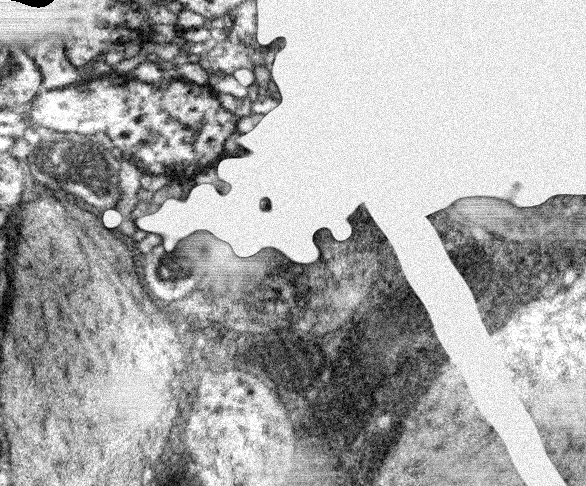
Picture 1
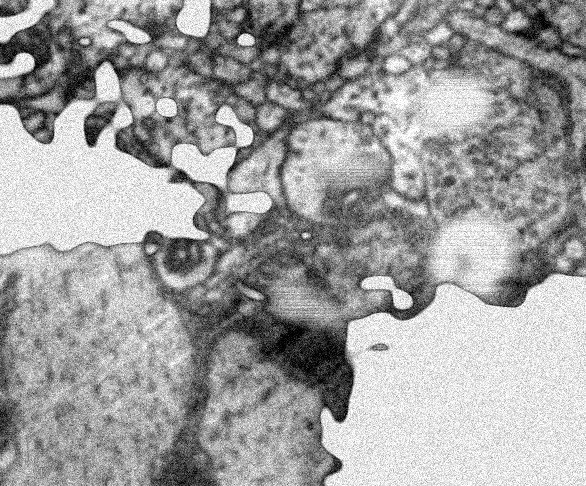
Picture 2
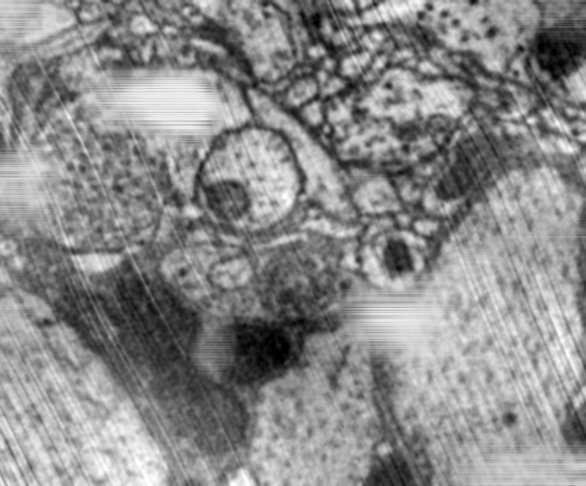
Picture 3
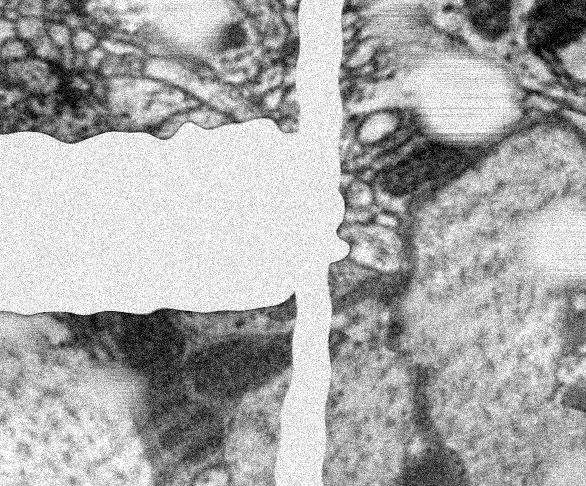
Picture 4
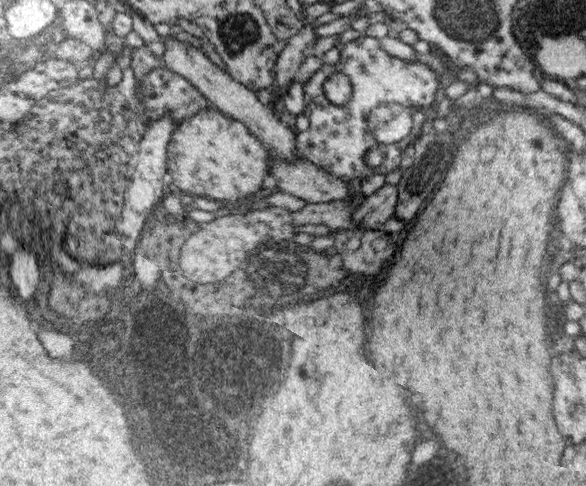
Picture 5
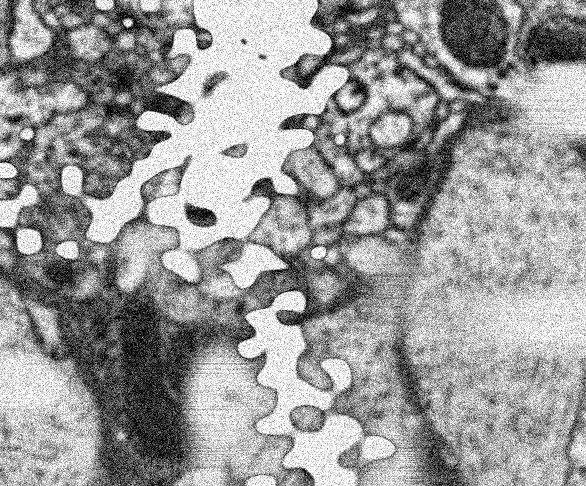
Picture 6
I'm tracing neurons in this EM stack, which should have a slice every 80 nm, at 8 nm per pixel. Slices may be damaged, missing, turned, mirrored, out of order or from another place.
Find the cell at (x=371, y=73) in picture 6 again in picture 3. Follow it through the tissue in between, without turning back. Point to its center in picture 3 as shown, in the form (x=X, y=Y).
(x=380, y=125)

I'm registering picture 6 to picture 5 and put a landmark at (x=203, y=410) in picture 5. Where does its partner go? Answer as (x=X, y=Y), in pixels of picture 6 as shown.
(x=181, y=405)

